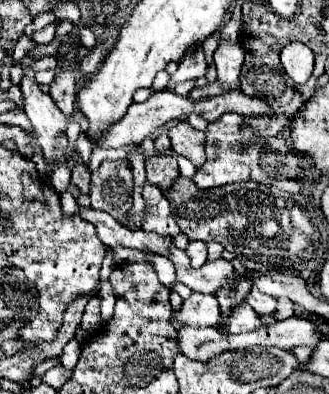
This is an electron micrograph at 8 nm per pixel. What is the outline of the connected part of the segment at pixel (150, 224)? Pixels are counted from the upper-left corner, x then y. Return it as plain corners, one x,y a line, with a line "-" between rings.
148,180
145,181
142,195
146,199
146,211
142,221
142,231
146,233
160,233
160,235
178,235
180,227
176,225
172,207
168,199
162,197
162,191
154,187

